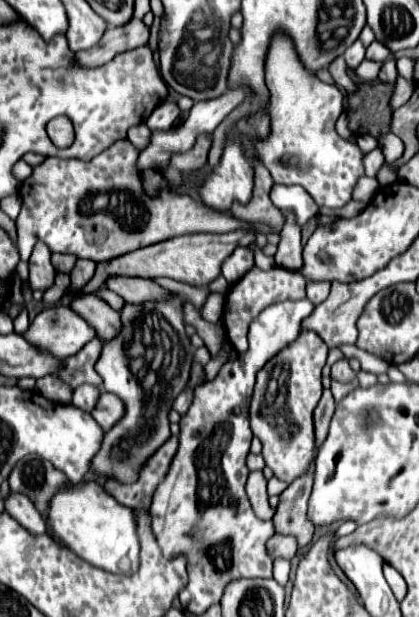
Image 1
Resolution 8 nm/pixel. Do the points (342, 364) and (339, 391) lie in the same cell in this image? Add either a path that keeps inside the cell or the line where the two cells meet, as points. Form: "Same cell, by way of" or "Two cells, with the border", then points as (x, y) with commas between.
Two cells, with the border (332, 378), (338, 379), (339, 381), (345, 383), (353, 382), (357, 379)

